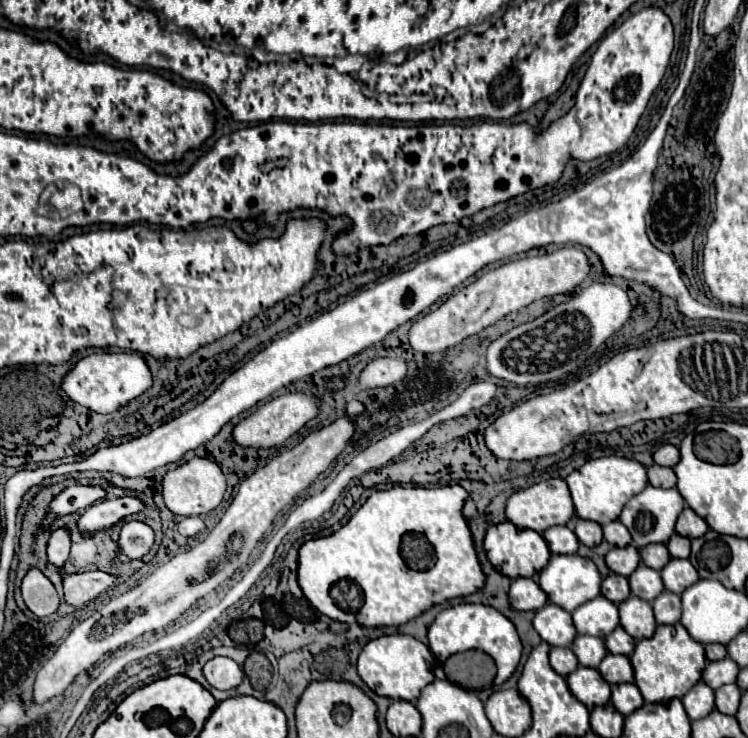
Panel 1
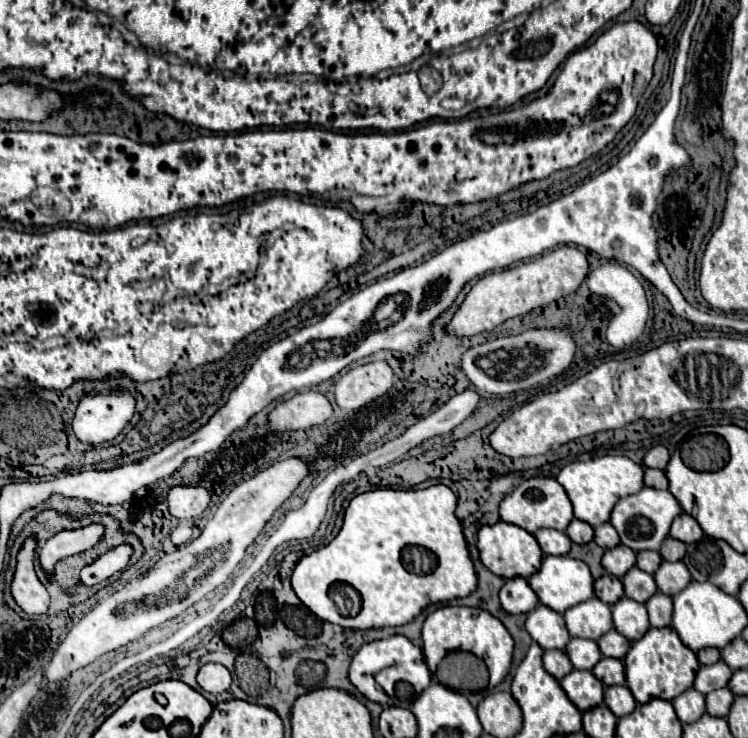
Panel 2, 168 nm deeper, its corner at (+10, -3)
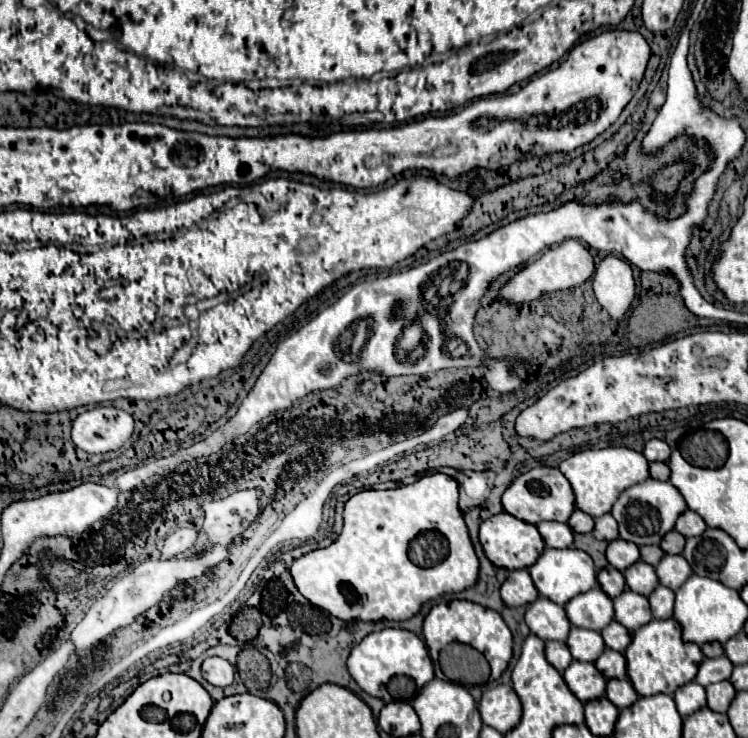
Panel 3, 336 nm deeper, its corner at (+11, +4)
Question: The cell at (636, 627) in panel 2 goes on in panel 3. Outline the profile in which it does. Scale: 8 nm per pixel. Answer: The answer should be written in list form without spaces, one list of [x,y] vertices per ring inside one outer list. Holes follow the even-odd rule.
[[[626,588],[620,596],[614,598],[614,618],[630,632],[638,630],[652,620],[648,598]]]

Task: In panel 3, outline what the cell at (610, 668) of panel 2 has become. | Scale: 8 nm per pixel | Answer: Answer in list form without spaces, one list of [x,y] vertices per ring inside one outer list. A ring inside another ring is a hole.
[[[604,650],[602,656],[594,662],[594,666],[606,676],[606,678],[626,678],[626,662],[624,654],[616,650]]]

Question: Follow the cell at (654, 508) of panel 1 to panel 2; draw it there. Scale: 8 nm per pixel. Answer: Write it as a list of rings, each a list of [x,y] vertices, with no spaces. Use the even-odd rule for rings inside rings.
[[[643,487],[639,493],[623,497],[613,513],[611,513],[611,523],[617,529],[621,543],[627,545],[633,551],[659,551],[663,539],[669,535],[671,521],[681,513],[679,501],[669,493],[669,491],[659,491],[653,487]]]

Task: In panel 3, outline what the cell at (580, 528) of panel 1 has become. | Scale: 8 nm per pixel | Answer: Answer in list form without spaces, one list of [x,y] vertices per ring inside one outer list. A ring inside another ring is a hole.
[[[574,510],[572,516],[570,516],[570,520],[568,520],[568,526],[570,526],[574,532],[588,534],[588,532],[592,532],[592,528],[594,528],[594,518],[588,516],[588,514],[582,512],[582,510]]]

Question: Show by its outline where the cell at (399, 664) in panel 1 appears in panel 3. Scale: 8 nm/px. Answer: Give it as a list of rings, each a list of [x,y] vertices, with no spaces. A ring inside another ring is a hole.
[[[384,628],[384,630],[368,634],[360,644],[354,646],[354,650],[348,658],[348,672],[352,674],[356,684],[366,694],[370,694],[374,698],[380,698],[384,702],[390,700],[386,684],[396,674],[404,674],[404,676],[414,678],[418,688],[422,688],[426,682],[430,682],[434,678],[432,660],[428,656],[428,650],[426,650],[424,642],[416,634],[412,634],[408,630],[402,630],[402,628]]]

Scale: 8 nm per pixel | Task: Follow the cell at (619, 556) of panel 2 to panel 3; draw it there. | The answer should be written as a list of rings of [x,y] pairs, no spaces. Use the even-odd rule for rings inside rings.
[[[616,538],[608,544],[606,550],[606,558],[608,562],[616,568],[616,570],[626,570],[628,566],[632,566],[632,562],[640,560],[640,548],[632,542],[624,542],[622,538]]]

